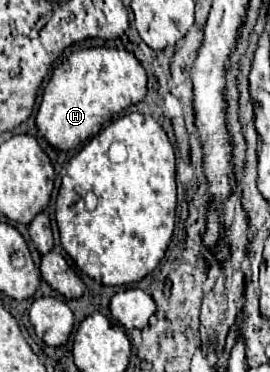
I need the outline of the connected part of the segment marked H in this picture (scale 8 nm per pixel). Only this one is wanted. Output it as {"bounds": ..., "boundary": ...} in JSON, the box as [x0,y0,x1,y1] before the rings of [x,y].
{"bounds":[36,48,146,150],"boundary":[[[84,48],[56,66],[36,114],[40,136],[56,150],[72,150],[146,96],[146,72],[134,54],[118,48]]]}

